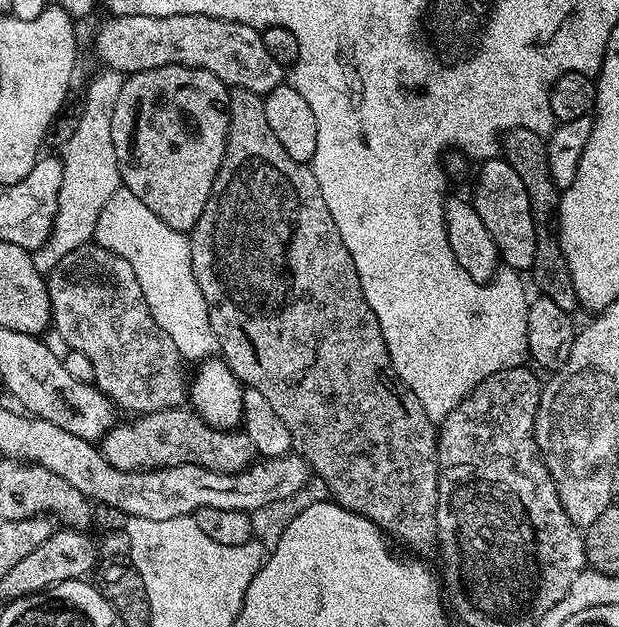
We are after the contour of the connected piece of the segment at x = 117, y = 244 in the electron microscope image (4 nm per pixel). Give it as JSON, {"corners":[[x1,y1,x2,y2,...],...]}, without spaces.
{"corners":[[125,188,109,196,109,204,105,204,97,220,94,241,129,260,129,264,133,264,133,272,137,272,139,282,153,276,173,290,177,290,177,286,197,286,191,267,191,243,188,235,182,230,169,228,169,224,153,216,153,212,149,212,149,208,145,208,145,204,141,204,141,200,137,200,137,196]]}

